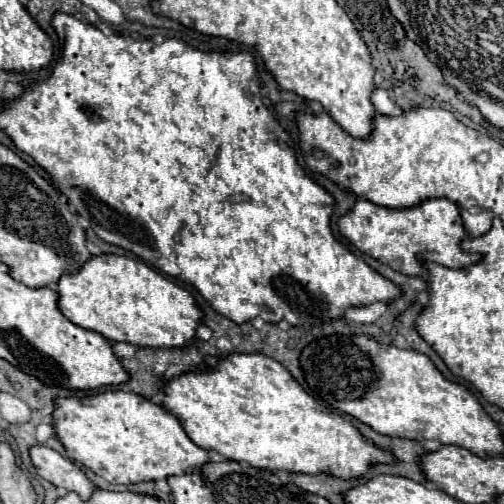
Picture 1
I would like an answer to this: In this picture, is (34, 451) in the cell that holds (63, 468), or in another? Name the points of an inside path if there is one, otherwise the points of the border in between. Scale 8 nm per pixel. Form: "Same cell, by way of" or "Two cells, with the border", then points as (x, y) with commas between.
Same cell, by way of (48, 455)

